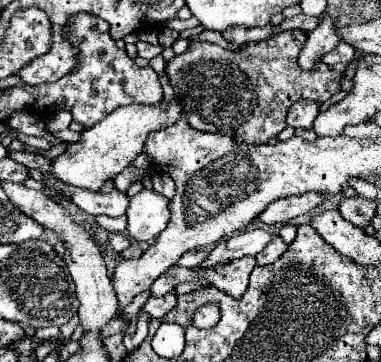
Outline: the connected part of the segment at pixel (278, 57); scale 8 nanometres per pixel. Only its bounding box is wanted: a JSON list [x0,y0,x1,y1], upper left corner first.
[167,29,343,145]

